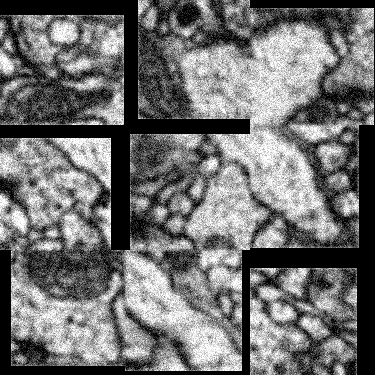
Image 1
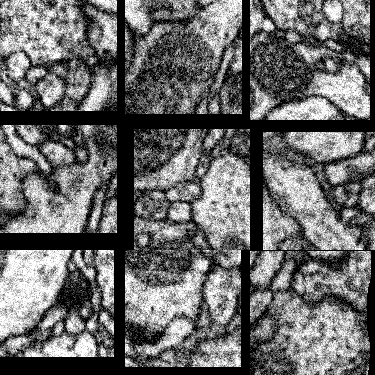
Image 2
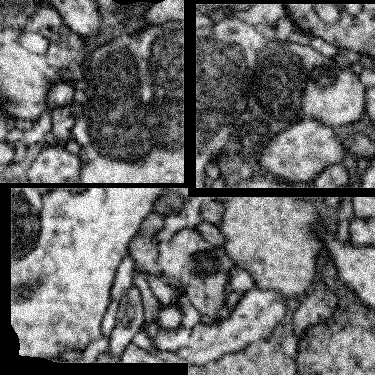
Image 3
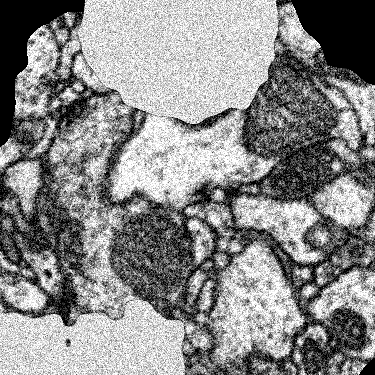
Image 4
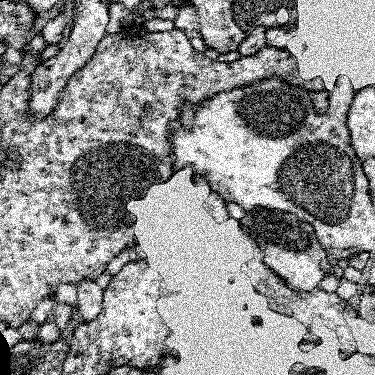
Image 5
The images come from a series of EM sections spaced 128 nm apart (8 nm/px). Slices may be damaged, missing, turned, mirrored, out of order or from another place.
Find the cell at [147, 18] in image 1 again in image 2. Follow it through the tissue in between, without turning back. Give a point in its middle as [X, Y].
[223, 286]

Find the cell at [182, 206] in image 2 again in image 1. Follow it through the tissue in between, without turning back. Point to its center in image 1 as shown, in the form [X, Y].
[175, 225]

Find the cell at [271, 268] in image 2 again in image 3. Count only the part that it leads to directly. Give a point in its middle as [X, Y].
[253, 320]

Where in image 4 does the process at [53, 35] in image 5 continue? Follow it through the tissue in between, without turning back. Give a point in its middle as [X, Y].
[31, 140]

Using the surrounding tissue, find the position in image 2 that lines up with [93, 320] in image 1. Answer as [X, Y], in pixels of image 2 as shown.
[178, 315]

